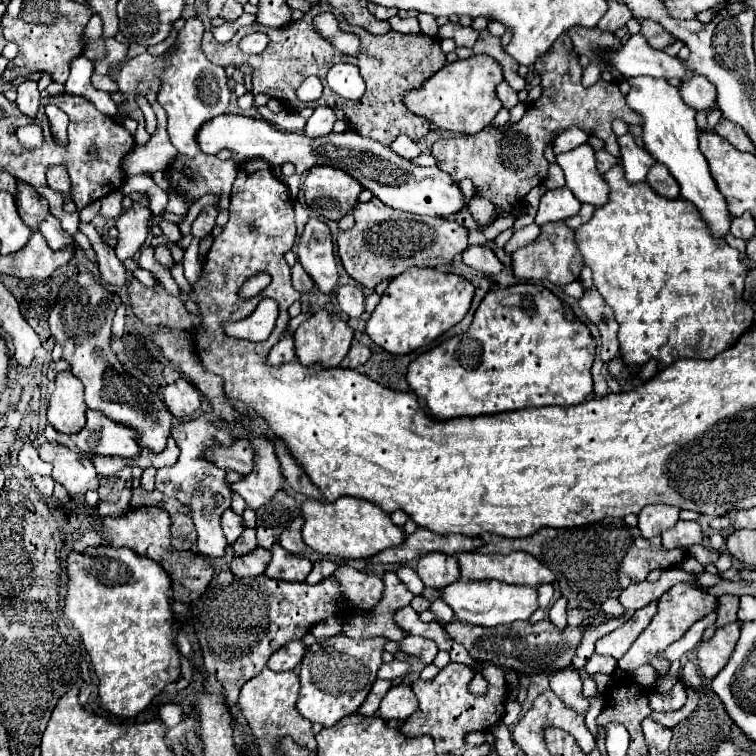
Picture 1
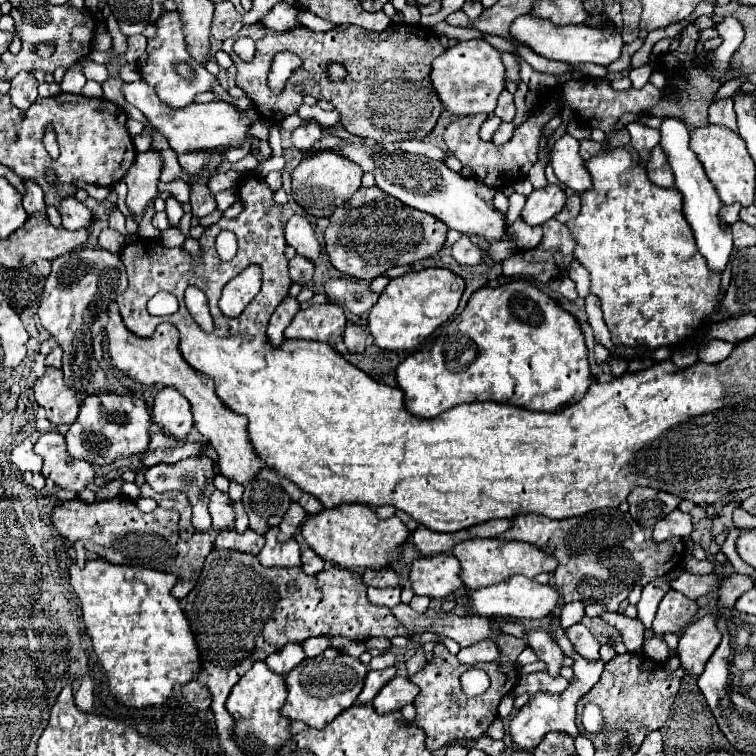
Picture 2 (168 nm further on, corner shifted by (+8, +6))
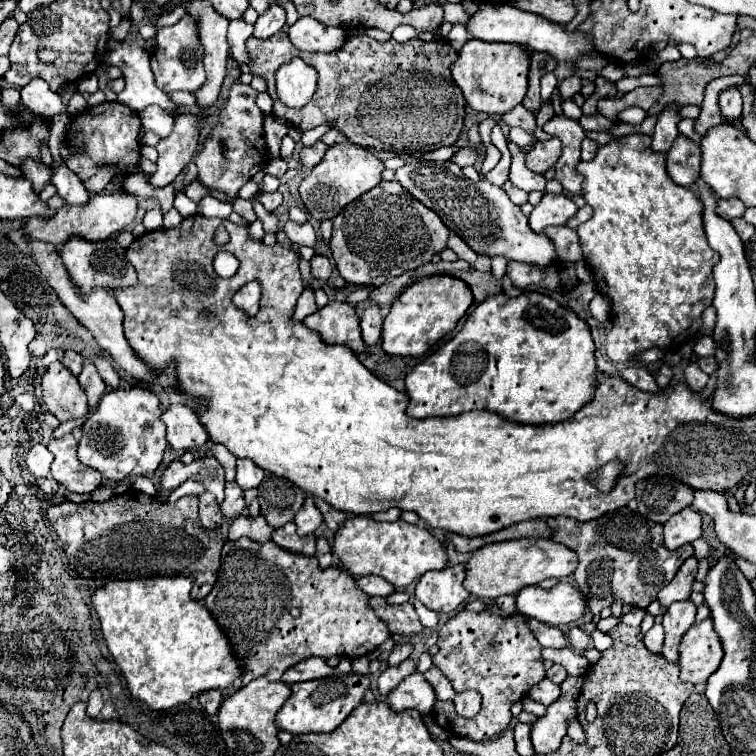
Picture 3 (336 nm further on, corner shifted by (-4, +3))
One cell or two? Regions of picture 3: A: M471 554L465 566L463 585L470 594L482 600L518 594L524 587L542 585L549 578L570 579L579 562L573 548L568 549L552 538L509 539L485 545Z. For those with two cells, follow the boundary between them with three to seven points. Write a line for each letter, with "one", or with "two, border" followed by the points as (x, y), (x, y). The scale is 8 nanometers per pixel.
A: one

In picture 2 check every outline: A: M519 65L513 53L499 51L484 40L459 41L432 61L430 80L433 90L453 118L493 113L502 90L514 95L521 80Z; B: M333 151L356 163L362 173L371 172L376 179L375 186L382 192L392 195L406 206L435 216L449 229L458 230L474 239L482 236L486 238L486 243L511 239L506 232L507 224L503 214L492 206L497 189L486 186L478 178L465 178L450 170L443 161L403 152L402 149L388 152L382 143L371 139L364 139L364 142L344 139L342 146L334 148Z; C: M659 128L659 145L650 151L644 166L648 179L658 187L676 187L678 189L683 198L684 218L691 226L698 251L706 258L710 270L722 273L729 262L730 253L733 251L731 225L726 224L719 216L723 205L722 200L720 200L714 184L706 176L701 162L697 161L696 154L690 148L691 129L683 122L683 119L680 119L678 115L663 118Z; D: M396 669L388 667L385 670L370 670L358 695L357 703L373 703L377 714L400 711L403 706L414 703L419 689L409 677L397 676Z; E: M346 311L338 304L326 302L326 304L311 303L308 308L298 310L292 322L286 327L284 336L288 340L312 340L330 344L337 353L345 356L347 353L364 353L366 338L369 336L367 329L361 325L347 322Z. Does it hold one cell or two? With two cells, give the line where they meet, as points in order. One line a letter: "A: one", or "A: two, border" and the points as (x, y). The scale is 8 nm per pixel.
A: two, border (500, 51), (499, 57), (504, 67), (505, 89)
B: one
C: two, border (659, 144), (674, 176), (675, 186)
D: two, border (395, 674), (375, 694), (372, 699), (373, 702)
E: two, border (347, 322), (343, 330), (342, 340), (348, 352)

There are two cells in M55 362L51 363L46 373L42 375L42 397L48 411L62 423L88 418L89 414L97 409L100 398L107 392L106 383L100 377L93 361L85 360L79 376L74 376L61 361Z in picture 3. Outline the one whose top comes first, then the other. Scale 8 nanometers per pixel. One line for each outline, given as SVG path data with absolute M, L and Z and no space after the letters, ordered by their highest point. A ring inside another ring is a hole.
M85 360L82 371L77 378L82 389L86 392L88 411L85 418L88 418L89 414L97 409L100 398L107 392L108 388L96 370L93 361Z
M61 361L55 362L42 375L42 397L48 411L62 423L85 419L88 411L86 392L77 376Z

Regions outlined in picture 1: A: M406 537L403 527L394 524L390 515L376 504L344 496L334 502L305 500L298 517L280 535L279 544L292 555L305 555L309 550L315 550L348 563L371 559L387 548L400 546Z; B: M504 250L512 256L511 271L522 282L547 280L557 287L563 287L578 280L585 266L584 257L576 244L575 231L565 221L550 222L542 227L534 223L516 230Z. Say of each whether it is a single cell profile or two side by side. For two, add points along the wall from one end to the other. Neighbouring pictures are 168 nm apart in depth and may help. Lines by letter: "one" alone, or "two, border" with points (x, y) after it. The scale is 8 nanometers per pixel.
A: two, border (300, 513), (304, 521), (301, 526), (300, 535), (308, 550)
B: two, border (541, 227), (539, 234), (533, 241), (516, 249), (511, 254)

